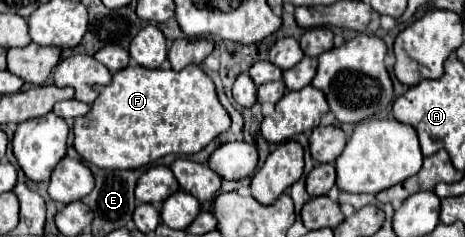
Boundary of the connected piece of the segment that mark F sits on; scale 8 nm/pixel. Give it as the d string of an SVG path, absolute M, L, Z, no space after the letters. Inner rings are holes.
M138 64L126 66L112 76L112 82L98 86L94 108L74 120L74 148L90 164L110 170L134 170L156 162L166 154L196 154L210 144L218 134L230 128L230 116L216 96L214 82L198 64L190 64L180 72L148 70Z

